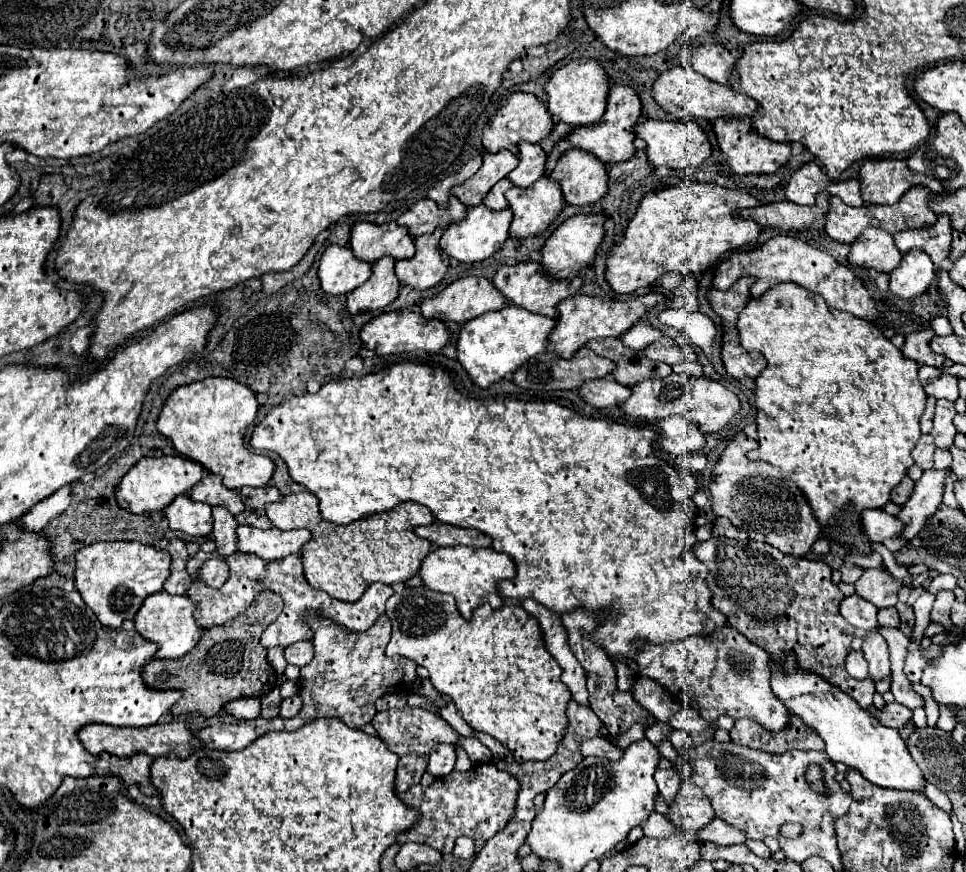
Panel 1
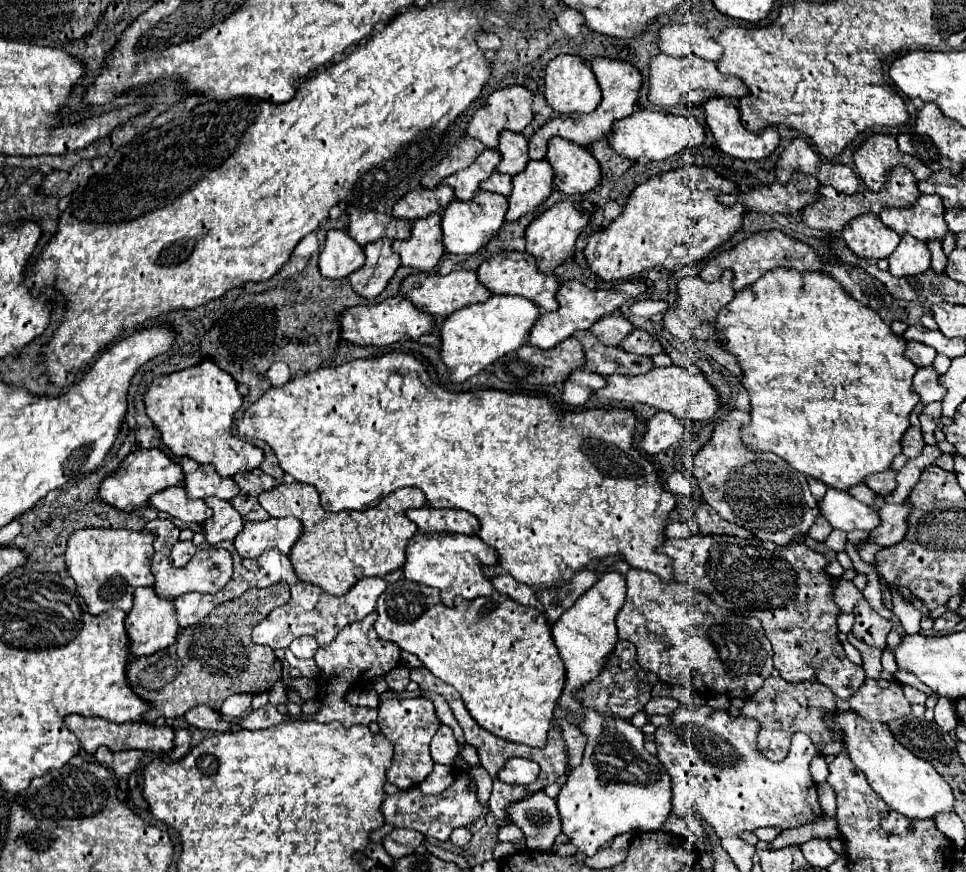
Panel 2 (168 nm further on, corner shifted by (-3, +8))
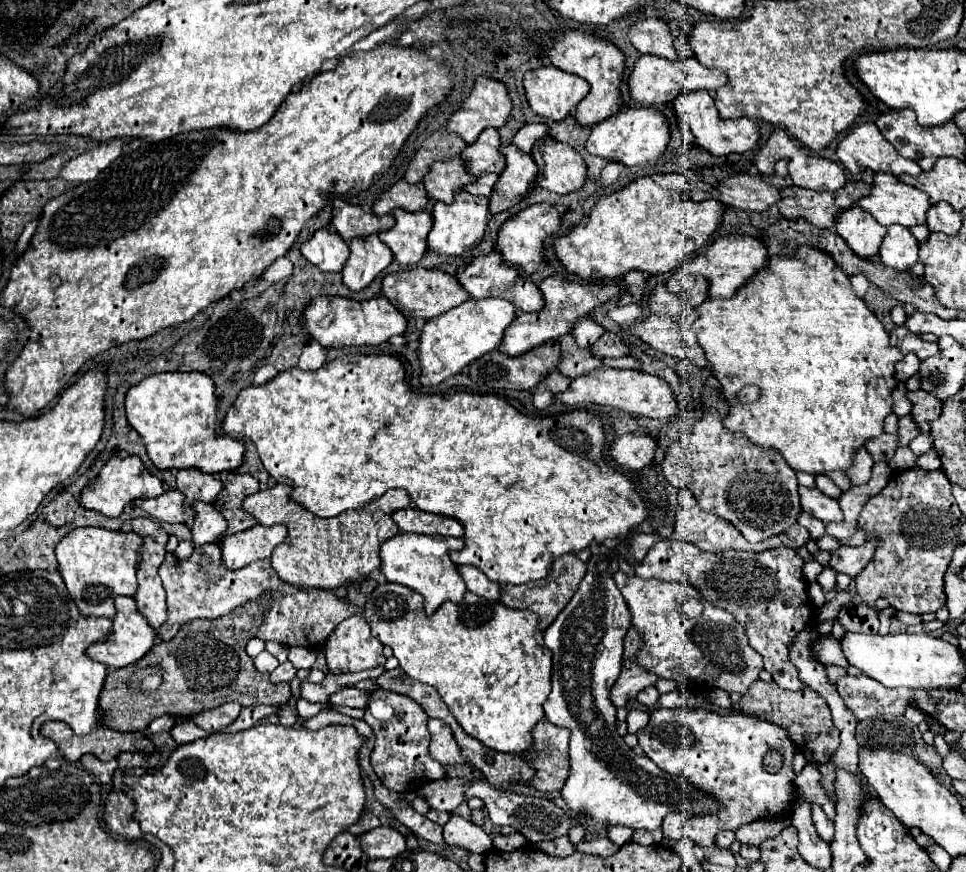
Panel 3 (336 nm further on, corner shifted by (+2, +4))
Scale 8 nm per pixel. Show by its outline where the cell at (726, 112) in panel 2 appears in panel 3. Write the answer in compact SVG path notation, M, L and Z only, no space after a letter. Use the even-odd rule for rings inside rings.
M685 92L675 100L675 110L679 120L691 130L691 134L697 138L699 146L709 150L715 156L727 156L727 154L745 154L749 150L759 148L759 126L749 118L737 118L737 120L721 120L715 100L709 92Z

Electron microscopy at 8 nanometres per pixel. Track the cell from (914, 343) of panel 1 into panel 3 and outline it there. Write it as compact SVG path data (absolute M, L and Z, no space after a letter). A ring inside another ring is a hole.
M905 354L905 358L899 362L899 364L895 364L895 370L897 370L897 380L899 382L905 382L905 380L909 380L913 374L917 374L919 372L919 366L921 366L921 360L915 356L915 354Z

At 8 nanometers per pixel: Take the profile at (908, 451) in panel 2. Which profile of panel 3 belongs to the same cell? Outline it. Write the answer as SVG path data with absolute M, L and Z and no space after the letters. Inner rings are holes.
M883 434L875 440L867 442L867 450L873 458L873 462L889 462L895 456L895 450L899 448L897 434Z

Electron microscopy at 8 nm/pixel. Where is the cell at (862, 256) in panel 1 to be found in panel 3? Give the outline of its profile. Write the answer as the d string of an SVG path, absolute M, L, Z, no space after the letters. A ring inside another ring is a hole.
M853 206L847 212L839 214L835 230L861 258L877 256L887 234L887 228L879 226L875 218L869 212L863 212L863 208L859 206Z

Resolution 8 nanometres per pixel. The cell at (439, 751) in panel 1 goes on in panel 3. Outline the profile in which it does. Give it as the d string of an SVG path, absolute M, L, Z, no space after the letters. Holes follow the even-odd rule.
M431 718L429 720L429 734L431 734L429 754L433 760L437 760L441 764L453 764L453 762L461 760L461 752L459 752L455 738L453 738L453 732L443 720Z

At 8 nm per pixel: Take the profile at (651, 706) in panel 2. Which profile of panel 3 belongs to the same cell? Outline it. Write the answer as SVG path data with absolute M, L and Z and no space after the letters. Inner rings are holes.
M649 688L649 690L645 690L645 692L641 692L641 694L637 696L637 702L643 704L645 708L649 708L651 712L659 708L657 700L659 700L659 692L657 692L657 688Z

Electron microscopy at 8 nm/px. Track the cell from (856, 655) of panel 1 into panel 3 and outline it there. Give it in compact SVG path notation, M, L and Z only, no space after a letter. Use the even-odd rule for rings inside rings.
M827 636L827 638L817 640L815 646L813 646L813 654L825 666L827 664L837 664L837 666L843 666L843 668L849 666L849 662L847 662L847 658L845 658L845 654L841 650L839 640L835 640L833 636Z

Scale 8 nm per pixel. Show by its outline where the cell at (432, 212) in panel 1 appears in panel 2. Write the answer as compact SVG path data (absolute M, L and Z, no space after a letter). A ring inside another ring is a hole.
M436 186L436 188L416 188L408 194L402 196L392 208L394 218L404 218L404 220L416 220L416 218L426 218L432 212L444 212L444 208L452 202L454 190L450 186Z

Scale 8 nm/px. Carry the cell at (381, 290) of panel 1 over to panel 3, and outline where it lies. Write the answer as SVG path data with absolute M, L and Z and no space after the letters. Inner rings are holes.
M377 234L351 240L349 250L351 256L341 276L343 276L343 284L353 292L365 290L393 260L391 250L379 240Z

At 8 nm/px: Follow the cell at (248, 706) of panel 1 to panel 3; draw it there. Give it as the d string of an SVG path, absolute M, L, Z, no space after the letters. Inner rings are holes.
M227 702L227 704L221 704L217 708L203 710L203 712L195 714L195 716L191 716L191 720L199 728L203 728L207 732L217 732L217 730L229 726L239 716L239 712L241 712L241 704L239 702Z

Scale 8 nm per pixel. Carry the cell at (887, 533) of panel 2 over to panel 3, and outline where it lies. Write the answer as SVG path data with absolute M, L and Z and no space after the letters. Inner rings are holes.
M869 540L863 546L841 546L831 556L831 568L837 572L845 572L851 578L855 578L871 560L873 552L877 550L877 540Z

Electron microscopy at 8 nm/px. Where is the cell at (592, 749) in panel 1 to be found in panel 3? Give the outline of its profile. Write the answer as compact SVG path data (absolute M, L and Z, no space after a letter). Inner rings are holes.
M541 720L533 728L533 748L529 758L537 768L537 774L527 786L535 786L541 792L559 792L569 776L567 756L569 730Z

